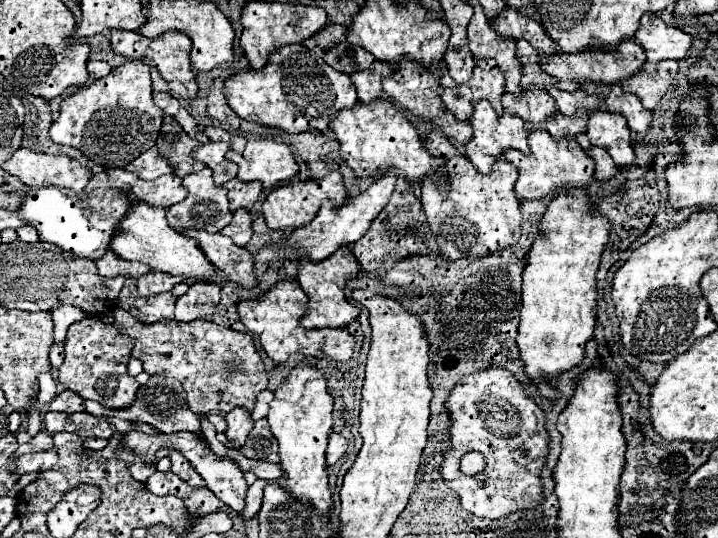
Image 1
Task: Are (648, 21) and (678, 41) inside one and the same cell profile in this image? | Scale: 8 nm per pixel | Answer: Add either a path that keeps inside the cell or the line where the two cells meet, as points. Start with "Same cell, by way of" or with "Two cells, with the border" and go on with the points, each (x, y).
Same cell, by way of (660, 34)

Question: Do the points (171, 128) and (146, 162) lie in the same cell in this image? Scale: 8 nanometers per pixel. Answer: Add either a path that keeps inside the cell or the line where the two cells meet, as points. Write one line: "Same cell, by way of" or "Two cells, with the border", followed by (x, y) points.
Two cells, with the border (155, 146), (158, 147), (159, 155), (162, 155), (167, 160), (167, 163), (170, 164), (172, 174)

